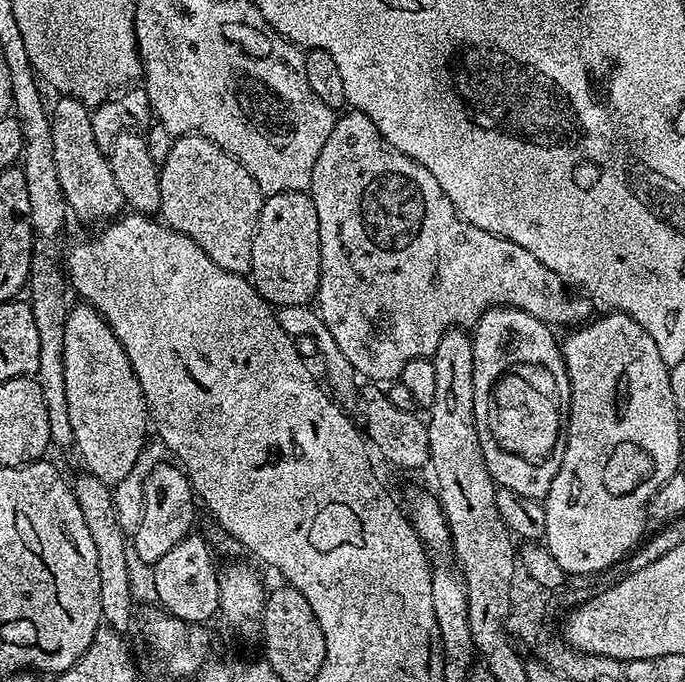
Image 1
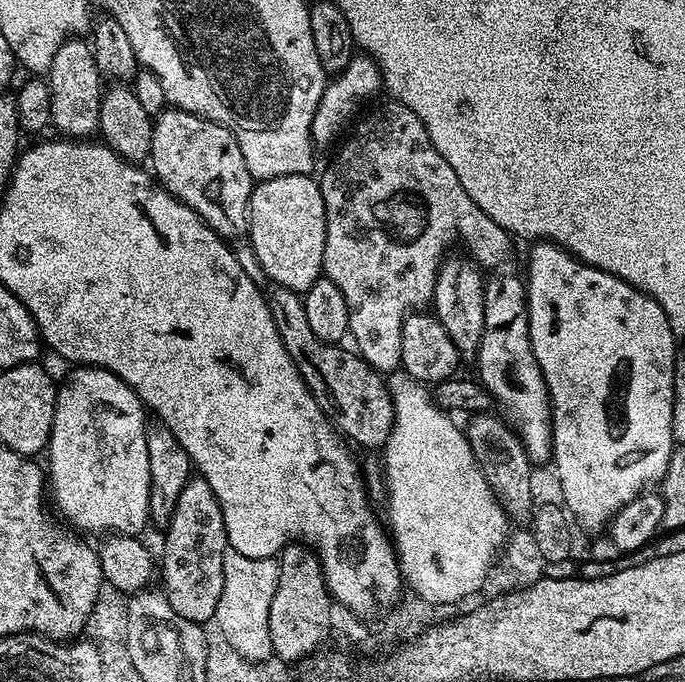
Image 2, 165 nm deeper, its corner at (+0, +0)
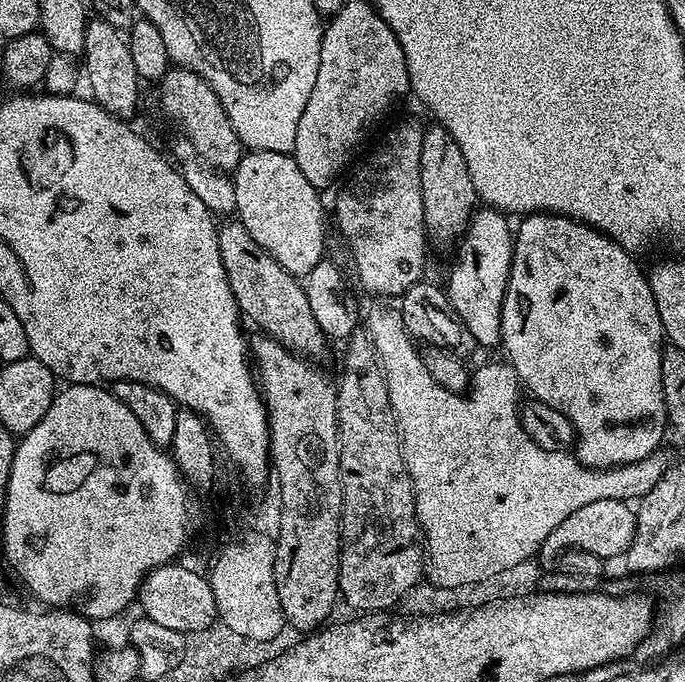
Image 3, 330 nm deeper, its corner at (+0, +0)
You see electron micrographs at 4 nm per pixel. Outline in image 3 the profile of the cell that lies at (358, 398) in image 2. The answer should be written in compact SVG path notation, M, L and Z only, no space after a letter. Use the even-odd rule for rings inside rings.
M239 218L225 220L228 221L218 228L218 250L222 254L222 266L226 266L226 278L236 299L236 307L247 319L249 316L265 335L277 340L289 352L308 362L322 359L328 352L330 341L318 322L314 322L303 283L282 270L282 266L278 266L278 262L274 262L274 258L270 258L254 238L250 238Z

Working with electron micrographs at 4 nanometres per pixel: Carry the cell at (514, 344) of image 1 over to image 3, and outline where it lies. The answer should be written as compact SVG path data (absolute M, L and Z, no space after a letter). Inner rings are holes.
M481 207L468 223L464 248L476 255L476 261L471 264L466 257L456 260L456 269L446 283L446 300L460 321L474 334L477 345L481 349L492 348L501 343L500 323L502 322L502 302L504 291L512 269L512 245L514 232L508 229L509 217L497 212L495 208Z

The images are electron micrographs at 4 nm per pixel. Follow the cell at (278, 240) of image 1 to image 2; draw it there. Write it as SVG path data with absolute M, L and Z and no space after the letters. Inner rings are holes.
M311 175L307 176L279 176L269 180L261 180L252 189L252 196L248 199L248 231L247 239L252 239L252 252L256 255L256 260L260 263L260 268L273 281L273 285L281 288L289 288L291 292L305 293L314 286L314 282L321 279L324 270L324 247L326 246L326 210L324 209L324 199L319 183Z

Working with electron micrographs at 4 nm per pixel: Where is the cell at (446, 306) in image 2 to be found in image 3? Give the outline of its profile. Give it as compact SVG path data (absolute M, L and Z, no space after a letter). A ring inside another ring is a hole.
M431 127L424 128L422 162L420 163L424 226L425 229L430 230L433 241L456 239L459 241L467 233L468 223L472 221L478 208L474 178L470 178L470 170L466 167L464 151L458 146L455 136L451 136L445 128Z

